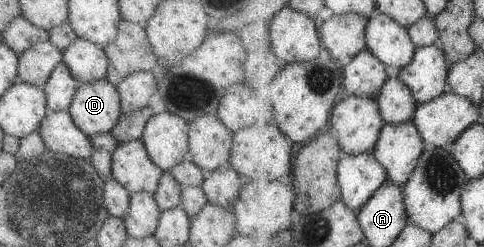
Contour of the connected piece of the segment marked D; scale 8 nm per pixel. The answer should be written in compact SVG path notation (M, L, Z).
M106 79L81 84L66 111L74 126L87 137L104 134L120 116L119 94Z

